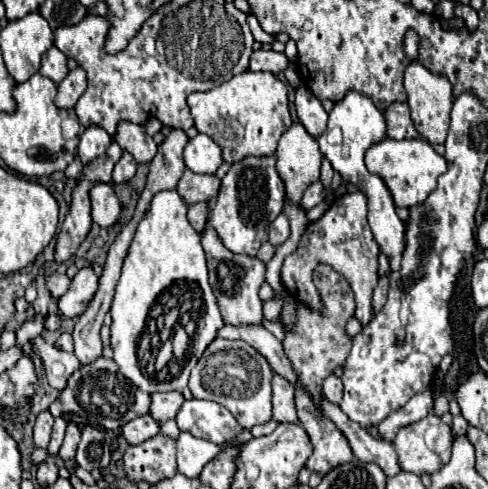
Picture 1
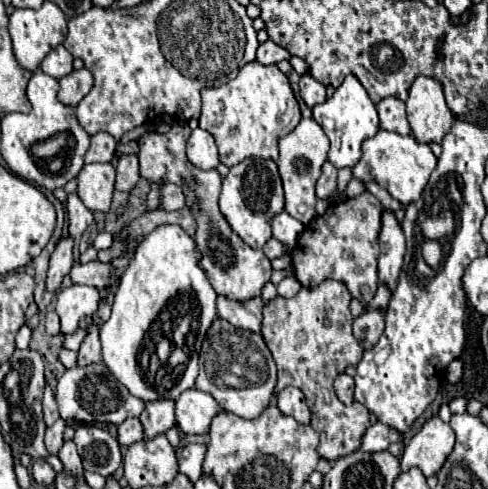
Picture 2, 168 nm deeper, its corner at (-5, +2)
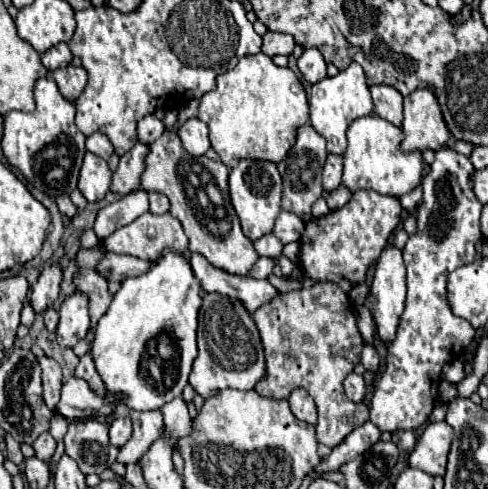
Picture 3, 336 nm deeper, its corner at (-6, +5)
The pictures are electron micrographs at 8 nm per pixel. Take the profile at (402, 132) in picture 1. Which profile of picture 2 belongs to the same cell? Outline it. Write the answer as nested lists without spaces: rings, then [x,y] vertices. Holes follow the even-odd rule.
[[[385,97],[375,107],[377,107],[377,113],[379,113],[381,129],[395,131],[399,135],[409,135],[411,133],[407,113],[405,113],[405,103],[401,99]]]

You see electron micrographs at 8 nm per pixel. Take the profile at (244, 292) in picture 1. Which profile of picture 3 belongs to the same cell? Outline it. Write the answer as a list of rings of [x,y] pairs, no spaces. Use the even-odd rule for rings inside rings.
[[[166,130],[146,156],[146,172],[142,174],[142,188],[146,192],[160,192],[170,200],[170,214],[182,222],[190,240],[190,252],[200,252],[210,264],[230,274],[246,276],[258,260],[252,240],[244,236],[236,210],[228,194],[228,168],[220,160],[202,158],[198,164],[190,156],[176,132]]]

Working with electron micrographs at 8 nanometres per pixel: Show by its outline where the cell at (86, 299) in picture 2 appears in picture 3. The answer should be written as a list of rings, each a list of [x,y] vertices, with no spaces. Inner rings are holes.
[[[74,292],[60,306],[60,322],[56,330],[56,340],[60,346],[74,348],[74,344],[86,336],[88,328],[90,328],[88,298],[82,292]]]

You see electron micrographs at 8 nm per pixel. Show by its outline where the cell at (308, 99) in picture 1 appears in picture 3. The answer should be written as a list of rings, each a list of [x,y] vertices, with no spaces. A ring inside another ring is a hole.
[[[306,48],[304,54],[298,58],[298,68],[310,84],[326,78],[326,60],[318,48]]]

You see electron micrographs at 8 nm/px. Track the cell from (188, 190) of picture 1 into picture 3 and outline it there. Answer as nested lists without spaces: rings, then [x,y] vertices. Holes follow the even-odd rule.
[[[150,192],[150,212],[152,214],[164,214],[164,212],[168,212],[168,208],[170,208],[170,202],[164,194]]]

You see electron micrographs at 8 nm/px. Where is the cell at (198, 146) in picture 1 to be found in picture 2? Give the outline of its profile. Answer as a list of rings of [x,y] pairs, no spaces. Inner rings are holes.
[[[199,127],[193,129],[191,137],[187,139],[187,157],[199,169],[217,169],[221,163],[213,135]]]

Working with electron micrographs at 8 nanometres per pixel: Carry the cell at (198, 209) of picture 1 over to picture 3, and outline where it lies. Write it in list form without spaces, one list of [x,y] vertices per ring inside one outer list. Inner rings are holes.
[[[142,214],[132,224],[118,228],[114,234],[110,234],[102,244],[108,248],[108,252],[114,254],[130,254],[142,260],[158,260],[162,256],[162,250],[174,250],[174,254],[184,254],[188,250],[188,238],[182,230],[182,224],[170,214]]]

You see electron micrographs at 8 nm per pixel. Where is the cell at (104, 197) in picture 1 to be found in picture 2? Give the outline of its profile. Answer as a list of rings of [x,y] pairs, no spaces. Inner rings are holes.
[[[91,163],[77,175],[77,193],[91,211],[109,213],[115,191],[115,167],[111,163]]]

